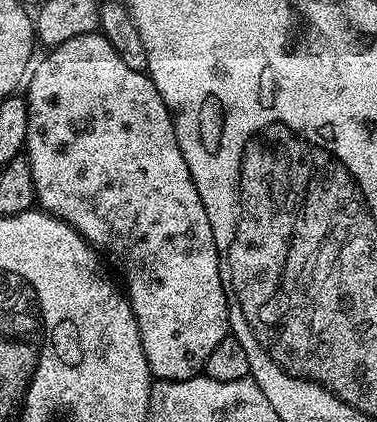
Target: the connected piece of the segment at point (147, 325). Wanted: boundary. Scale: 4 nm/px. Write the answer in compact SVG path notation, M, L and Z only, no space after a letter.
M102 32L77 35L76 38L68 39L65 43L52 48L47 54L48 57L40 65L38 62L30 70L29 80L25 85L25 90L27 89L25 156L33 171L38 208L64 221L66 225L72 225L85 238L88 245L99 251L107 249L108 255L115 260L116 267L123 272L123 277L127 280L127 285L125 284L127 300L130 301L131 309L135 312L141 343L147 356L147 366L151 368L152 374L161 381L187 381L191 377L198 377L206 370L209 355L213 355L213 347L217 347L217 343L221 343L221 339L229 335L231 320L227 317L227 296L221 283L219 252L217 243L213 239L213 227L209 227L209 215L205 215L201 195L197 195L193 175L189 175L189 163L185 163L185 155L181 155L175 124L171 122L171 113L167 110L165 99L161 99L157 87L146 72L133 71L133 67L125 64L125 59L121 59L121 55L113 51L113 43L109 43L109 39L103 36Z

